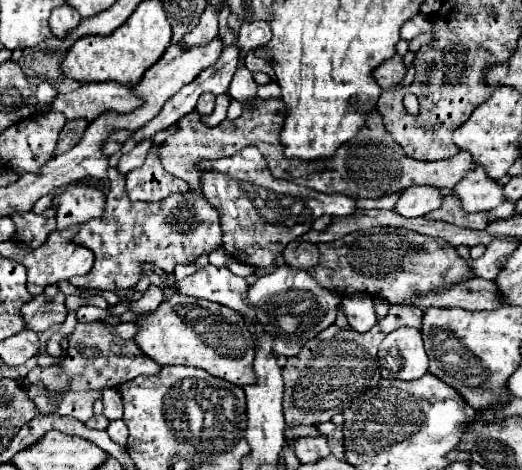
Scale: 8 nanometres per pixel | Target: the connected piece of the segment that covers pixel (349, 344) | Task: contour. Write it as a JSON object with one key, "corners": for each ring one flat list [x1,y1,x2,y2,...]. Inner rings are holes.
{"corners":[[392,304,388,316,378,320,378,324,364,334,332,324,316,338,306,342,304,350,300,350,300,354,292,358,286,358,286,364,282,368,282,378,286,386,284,390,286,426,290,428,312,426,312,424,318,426,322,422,332,420,334,414,344,412,360,394,364,394,368,388,380,382,378,360,376,360,380,342,392,330,402,326,420,328,420,322,422,322,422,310,414,306]]}

